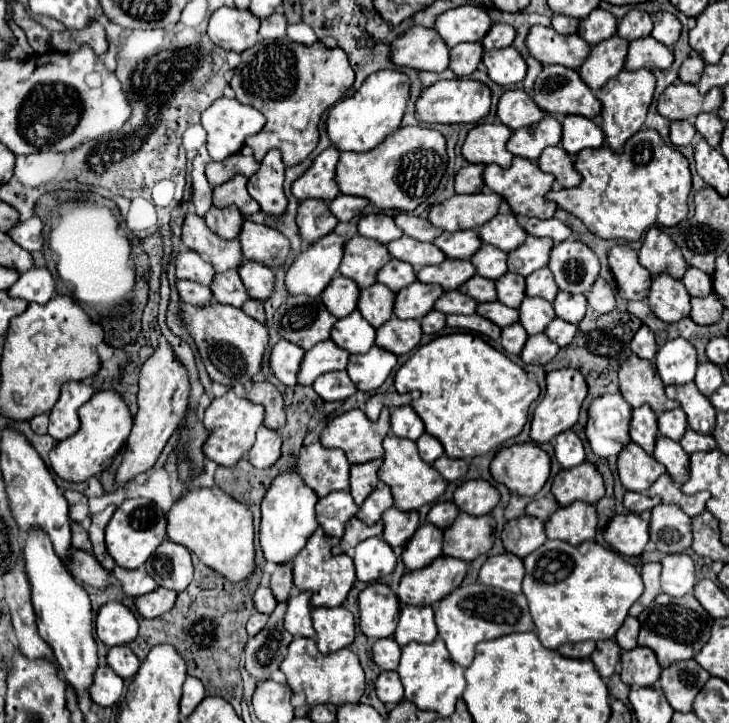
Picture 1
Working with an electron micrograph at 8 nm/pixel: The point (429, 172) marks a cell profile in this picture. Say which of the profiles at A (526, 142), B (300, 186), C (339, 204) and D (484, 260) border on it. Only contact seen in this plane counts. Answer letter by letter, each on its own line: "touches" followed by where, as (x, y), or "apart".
A: apart
B: touches (334, 174)
C: touches (356, 196)
D: apart

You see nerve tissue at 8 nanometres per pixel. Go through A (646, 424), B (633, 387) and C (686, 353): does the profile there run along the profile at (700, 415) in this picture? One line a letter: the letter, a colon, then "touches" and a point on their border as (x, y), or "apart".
A: apart
B: touches (671, 398)
C: touches (679, 384)

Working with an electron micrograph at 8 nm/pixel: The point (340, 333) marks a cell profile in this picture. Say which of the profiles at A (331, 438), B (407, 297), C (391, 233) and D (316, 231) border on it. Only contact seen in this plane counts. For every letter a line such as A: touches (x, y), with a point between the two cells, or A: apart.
A: apart
B: apart
C: apart
D: apart

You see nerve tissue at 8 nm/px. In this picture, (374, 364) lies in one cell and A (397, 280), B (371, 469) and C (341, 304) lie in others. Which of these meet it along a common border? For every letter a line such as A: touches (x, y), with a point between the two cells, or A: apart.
A: apart
B: apart
C: apart

